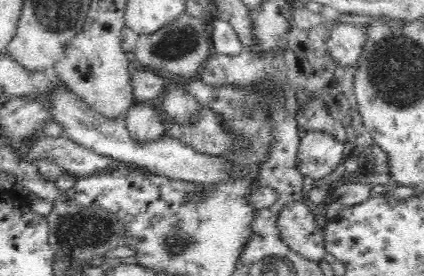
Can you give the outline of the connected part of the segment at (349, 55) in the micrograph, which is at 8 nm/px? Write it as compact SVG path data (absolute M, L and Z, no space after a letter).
M341 23L332 29L332 39L327 46L337 61L355 64L362 56L368 37L367 24Z

